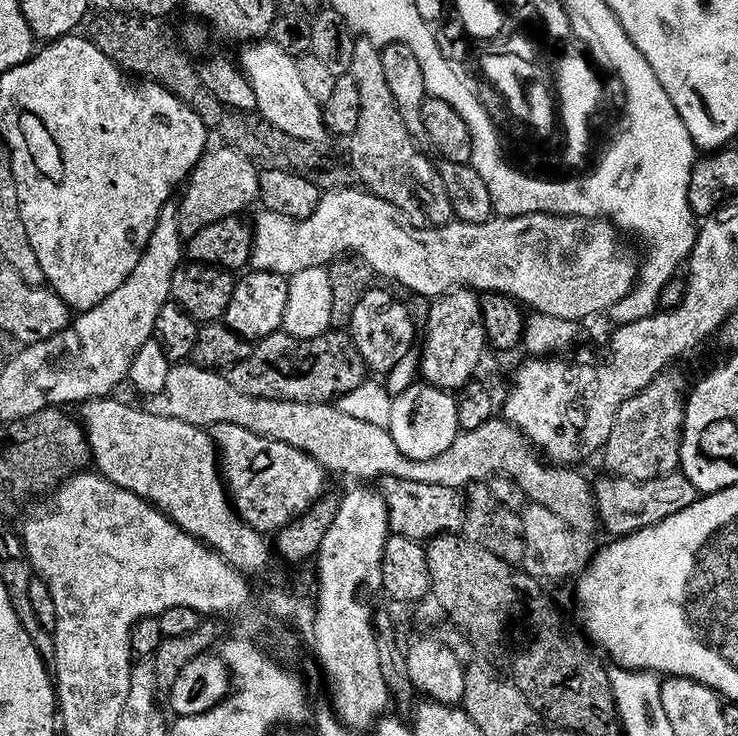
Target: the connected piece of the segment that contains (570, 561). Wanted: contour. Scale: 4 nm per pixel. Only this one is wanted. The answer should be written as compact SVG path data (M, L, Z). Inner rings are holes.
M530 504L522 518L527 551L520 566L528 576L541 582L549 582L548 580L564 580L570 576L576 578L588 570L598 551L595 533L577 534L575 529L562 521L552 510L540 505Z

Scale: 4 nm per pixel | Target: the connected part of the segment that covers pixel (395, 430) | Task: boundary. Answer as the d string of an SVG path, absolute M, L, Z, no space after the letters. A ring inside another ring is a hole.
M419 382L395 397L393 420L390 427L394 442L408 458L433 460L446 454L462 435L459 426L459 403L451 391L435 388L427 382Z

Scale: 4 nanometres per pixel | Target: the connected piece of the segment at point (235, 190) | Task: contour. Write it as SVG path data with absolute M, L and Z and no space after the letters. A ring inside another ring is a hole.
M213 151L201 163L191 181L191 184L193 183L192 190L190 198L184 202L184 220L182 219L182 232L185 237L194 237L202 230L206 230L223 220L243 217L245 215L243 212L255 200L257 203L261 199L261 169L257 168L255 162L243 156L241 152L223 151L216 153Z

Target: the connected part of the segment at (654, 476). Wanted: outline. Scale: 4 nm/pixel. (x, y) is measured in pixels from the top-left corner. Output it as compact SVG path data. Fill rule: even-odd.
M668 378L655 380L644 392L640 392L618 414L614 434L610 438L602 461L608 468L612 468L611 475L622 480L633 480L635 484L650 484L653 480L660 480L663 476L670 476L681 471L680 449L684 443L684 405L685 393L680 393L676 384L671 384Z

